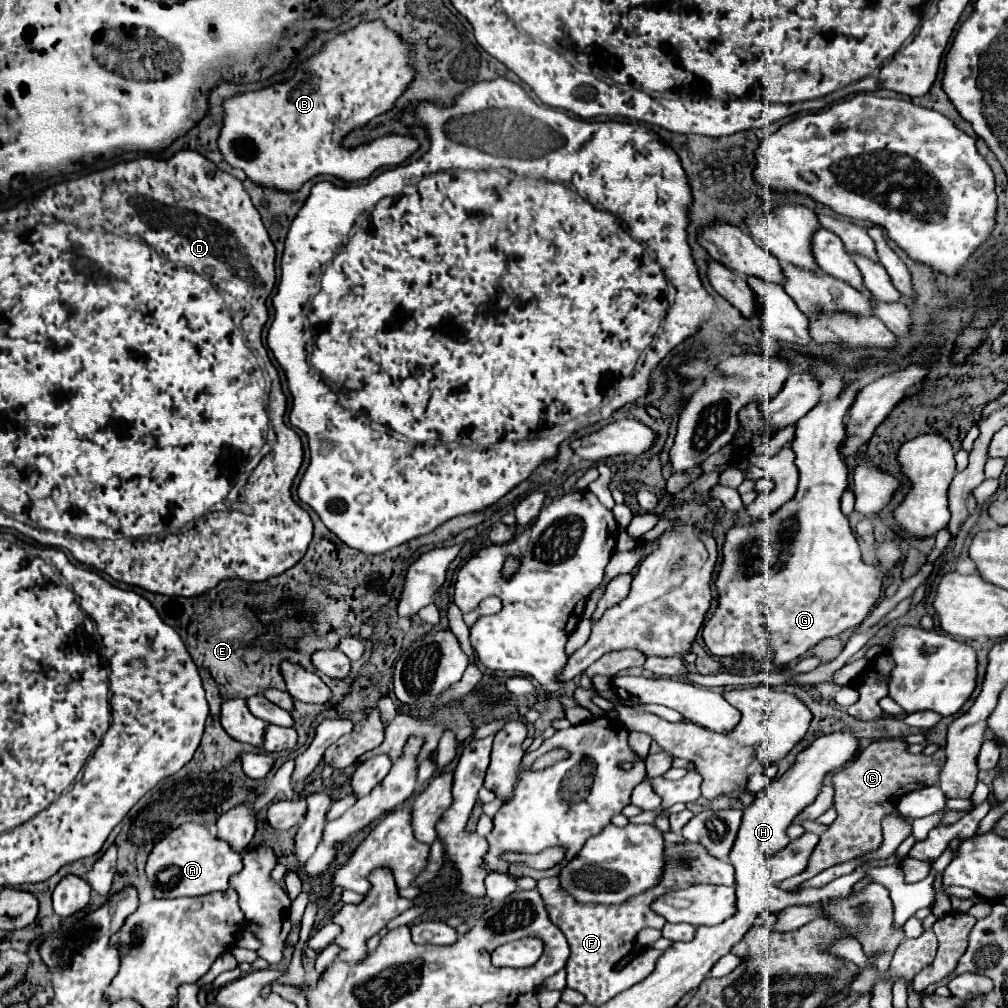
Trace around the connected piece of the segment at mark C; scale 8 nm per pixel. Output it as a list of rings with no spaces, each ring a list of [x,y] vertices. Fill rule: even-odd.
[[[878,739],[872,741],[866,749],[858,753],[854,761],[834,773],[834,809],[838,817],[834,823],[820,835],[820,843],[816,845],[812,857],[808,859],[808,867],[786,881],[780,883],[784,891],[798,889],[804,881],[812,879],[814,875],[822,873],[828,867],[838,863],[856,859],[880,847],[882,843],[882,819],[886,815],[896,815],[896,799],[904,793],[936,785],[938,773],[944,765],[944,751],[938,749],[934,755],[914,755],[908,751],[906,741],[902,739]]]

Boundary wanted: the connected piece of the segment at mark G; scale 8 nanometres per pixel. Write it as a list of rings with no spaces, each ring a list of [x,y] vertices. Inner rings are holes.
[[[850,383],[836,395],[834,401],[818,403],[808,415],[798,421],[796,439],[792,441],[796,467],[800,471],[798,491],[792,501],[782,505],[776,513],[772,513],[772,517],[750,523],[750,531],[748,525],[744,525],[746,543],[742,541],[742,547],[736,549],[740,557],[732,557],[730,553],[732,563],[722,563],[714,581],[718,591],[718,607],[702,631],[706,647],[712,651],[712,655],[744,655],[750,659],[762,659],[766,651],[770,651],[776,665],[788,665],[790,661],[800,659],[822,639],[836,637],[842,631],[860,625],[870,607],[878,601],[882,581],[876,575],[876,569],[864,565],[858,541],[846,515],[840,509],[840,497],[848,489],[848,469],[844,461],[846,457],[844,453],[840,453],[840,445],[844,445],[846,441],[848,409],[852,407],[856,393],[858,387]]]

